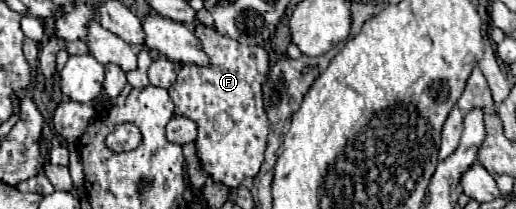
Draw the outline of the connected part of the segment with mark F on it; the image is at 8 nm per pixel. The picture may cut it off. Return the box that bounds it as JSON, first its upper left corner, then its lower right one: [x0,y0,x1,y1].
[168,24,270,190]

